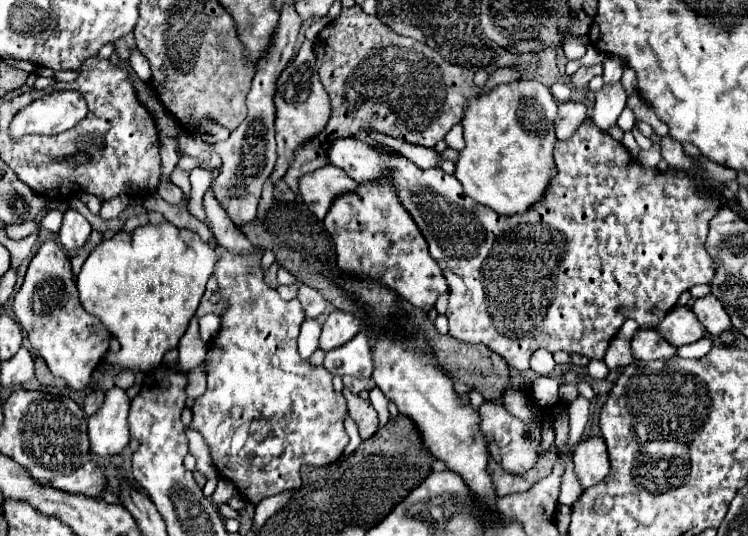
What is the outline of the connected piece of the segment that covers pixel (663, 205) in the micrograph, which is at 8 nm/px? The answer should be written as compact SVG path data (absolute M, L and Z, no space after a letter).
M592 118L584 120L584 124L580 124L580 128L568 140L556 144L556 148L554 148L556 174L552 176L552 184L548 186L548 192L544 192L544 200L538 200L528 212L522 212L516 216L500 216L494 210L468 198L462 190L462 184L458 182L458 178L454 174L446 174L440 168L420 170L408 158L394 154L394 152L378 150L356 138L336 140L328 150L328 158L330 158L330 164L346 170L346 174L360 184L376 182L380 178L392 180L400 204L404 204L404 208L412 214L412 220L416 222L416 226L420 228L420 232L424 234L424 238L428 242L430 256L440 264L440 270L444 272L444 278L448 280L450 298L448 298L446 318L450 322L450 336L454 336L456 340L462 340L462 342L486 344L490 350L494 350L498 356L502 356L518 372L526 372L530 368L530 356L538 348L546 348L550 352L558 352L558 350L564 350L570 354L576 352L590 360L604 360L604 354L606 354L612 338L618 334L618 330L626 318L636 320L638 328L642 328L642 330L654 330L656 324L660 324L660 320L668 314L668 310L672 310L676 306L682 292L690 290L696 284L710 284L712 276L716 274L716 264L714 264L712 256L706 252L704 242L706 242L710 218L716 216L716 212L722 208L718 194L708 192L708 188L704 188L704 184L700 184L700 180L696 180L696 176L688 176L688 172L674 172L674 170L660 172L658 168L644 168L638 162L638 158L634 158L624 148L622 142L614 140L606 132L600 132L600 128L596 128L596 124L592 124Z

